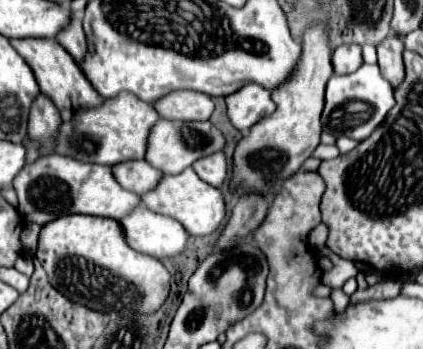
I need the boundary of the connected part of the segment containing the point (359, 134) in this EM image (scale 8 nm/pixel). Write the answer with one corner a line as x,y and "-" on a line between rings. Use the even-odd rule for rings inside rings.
363,63
355,73
349,75
333,75
327,83
325,93
325,109
321,115
323,129
329,131
333,137
349,137
355,141
367,139
379,123
385,119
385,115
395,105
393,99
393,87
383,79
377,65

